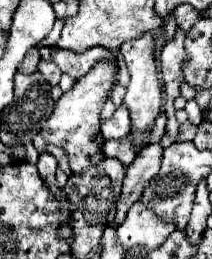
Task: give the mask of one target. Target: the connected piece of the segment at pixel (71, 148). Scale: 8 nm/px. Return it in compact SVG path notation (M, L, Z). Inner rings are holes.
M96 64L96 68L92 68L88 76L80 78L70 92L62 94L62 98L54 106L52 116L40 130L42 138L48 144L58 144L60 148L64 148L64 152L70 158L70 170L74 174L88 170L92 164L98 164L98 160L102 158L104 140L100 136L100 110L114 82L116 82L114 68L108 68L108 64Z

